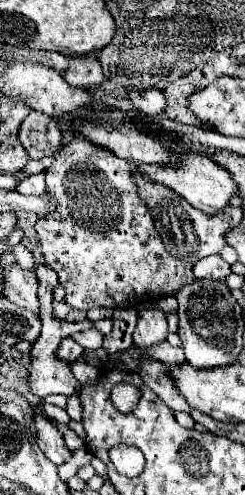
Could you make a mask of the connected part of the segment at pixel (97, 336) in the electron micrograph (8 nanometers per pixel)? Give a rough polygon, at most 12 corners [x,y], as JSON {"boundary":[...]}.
{"boundary":[[95,328],[69,336],[85,350],[97,350],[103,334]]}

